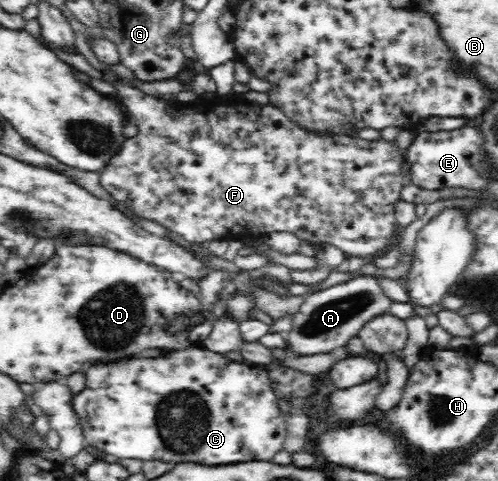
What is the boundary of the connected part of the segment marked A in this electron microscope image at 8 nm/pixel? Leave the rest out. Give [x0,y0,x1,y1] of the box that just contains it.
[286,274,392,355]

